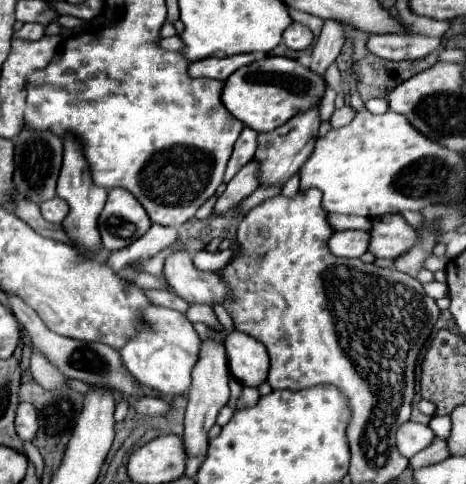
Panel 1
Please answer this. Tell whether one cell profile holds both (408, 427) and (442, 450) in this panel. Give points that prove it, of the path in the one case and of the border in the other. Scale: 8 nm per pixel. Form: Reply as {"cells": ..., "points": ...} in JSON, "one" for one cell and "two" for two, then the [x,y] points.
{"cells":"two","points":[[409,460],[412,457],[414,457],[416,453],[419,453],[420,451],[422,451],[422,449],[425,449],[428,445],[431,445],[435,437]]}

